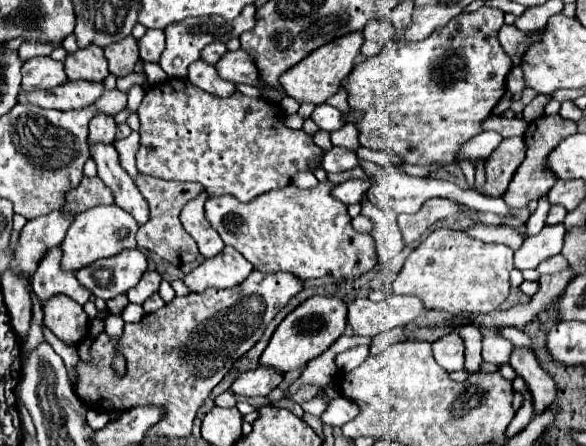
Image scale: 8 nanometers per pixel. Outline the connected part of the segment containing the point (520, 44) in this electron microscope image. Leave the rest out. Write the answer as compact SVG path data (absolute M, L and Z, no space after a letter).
M504 24L500 28L500 44L510 58L516 58L516 56L522 56L530 48L530 44L542 40L544 32L546 32L546 28L540 28L534 32L522 32L514 24L512 26Z

